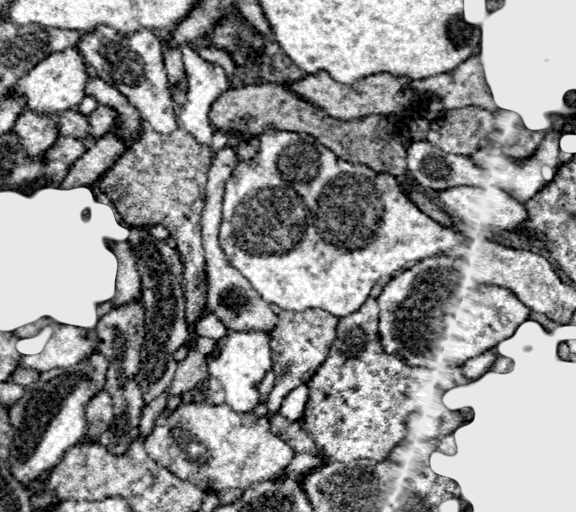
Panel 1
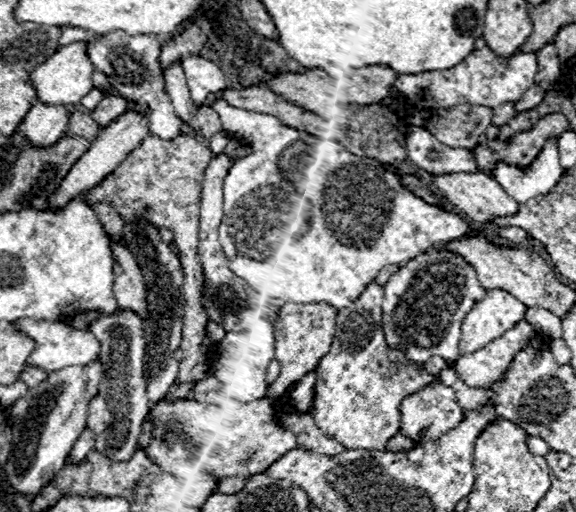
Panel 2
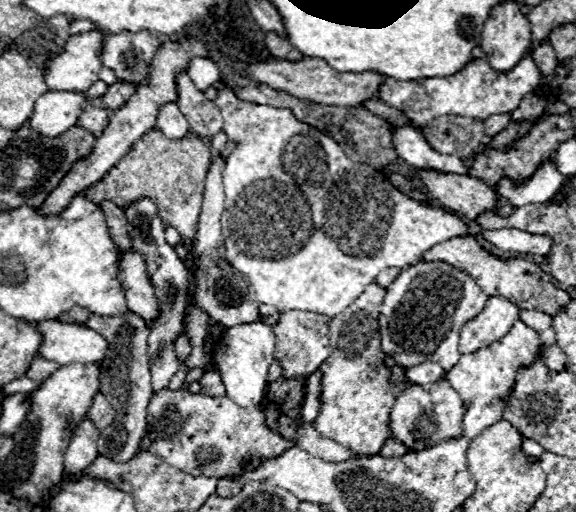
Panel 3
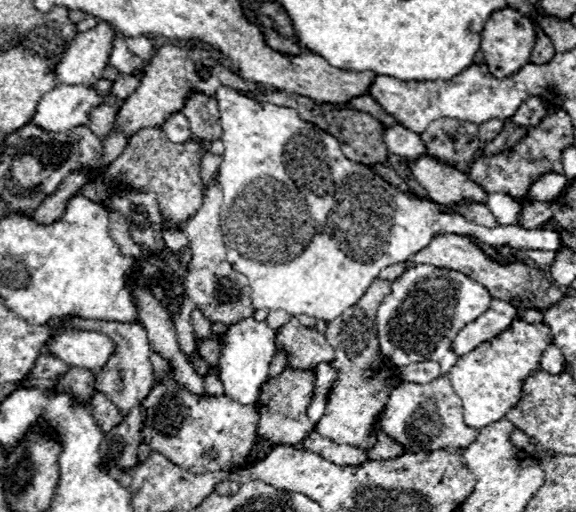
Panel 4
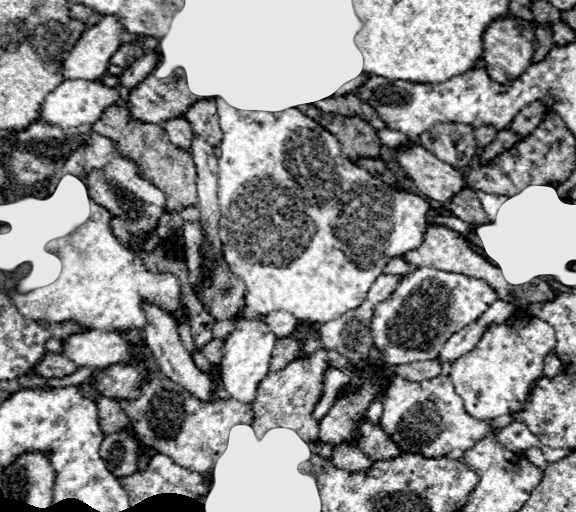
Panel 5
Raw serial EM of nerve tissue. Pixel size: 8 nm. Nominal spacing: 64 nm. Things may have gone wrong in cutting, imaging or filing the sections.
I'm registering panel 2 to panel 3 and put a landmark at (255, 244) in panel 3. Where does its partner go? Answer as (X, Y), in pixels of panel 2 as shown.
(253, 249)

